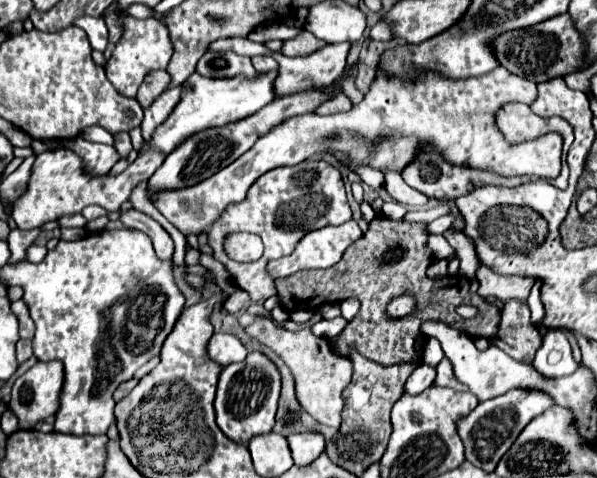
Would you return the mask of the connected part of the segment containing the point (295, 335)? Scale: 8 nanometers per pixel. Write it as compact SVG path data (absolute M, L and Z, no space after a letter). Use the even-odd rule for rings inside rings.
M257 316L255 324L251 324L245 330L247 330L249 336L257 338L261 344L273 348L285 360L285 364L291 368L291 372L295 376L297 400L301 402L301 406L305 406L305 410L317 422L321 422L325 426L339 428L339 424L341 424L341 410L345 406L341 392L351 382L349 360L339 356L333 350L333 346L329 344L329 340L317 338L311 332L311 328L301 328L297 332L291 332L291 330L285 330L285 328L277 328L275 322L271 318L267 318L267 316Z

